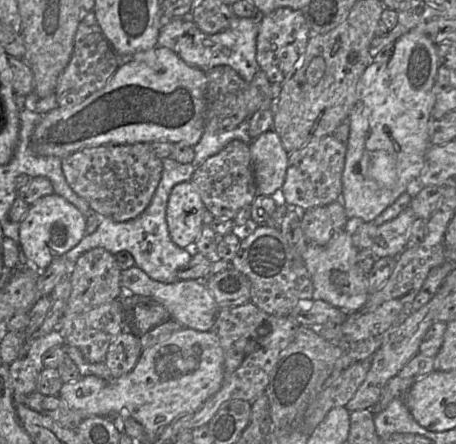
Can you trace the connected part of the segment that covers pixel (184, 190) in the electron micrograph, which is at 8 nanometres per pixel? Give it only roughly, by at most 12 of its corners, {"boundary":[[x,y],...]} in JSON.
{"boundary":[[191,183],[176,184],[166,222],[171,240],[192,249],[204,203]]}

